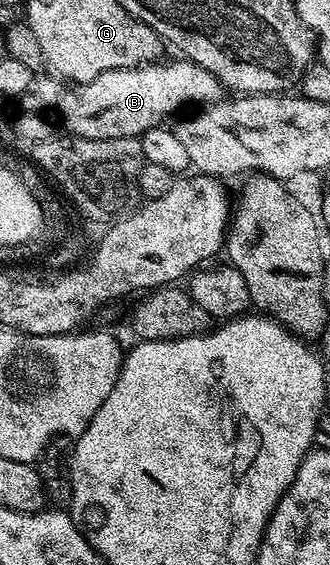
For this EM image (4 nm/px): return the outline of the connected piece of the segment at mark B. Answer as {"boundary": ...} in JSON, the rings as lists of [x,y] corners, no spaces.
{"boundary":[[[182,57],[176,58],[176,63],[144,63],[138,67],[126,67],[116,71],[106,71],[88,83],[76,83],[68,86],[63,92],[61,101],[57,106],[57,113],[63,118],[62,130],[69,135],[76,135],[82,139],[116,139],[125,137],[134,139],[144,135],[149,129],[168,122],[170,115],[178,116],[182,107],[190,103],[195,105],[210,105],[218,103],[224,98],[225,88],[213,73],[201,69],[197,64]]]}

